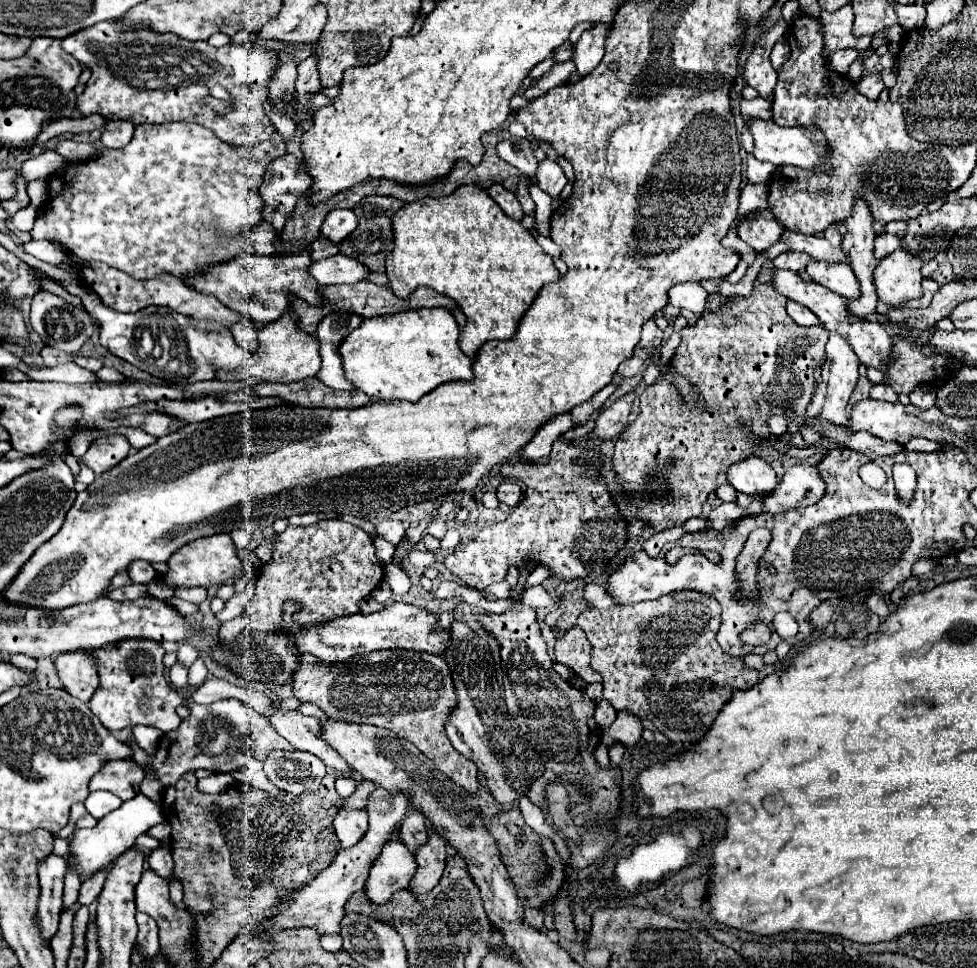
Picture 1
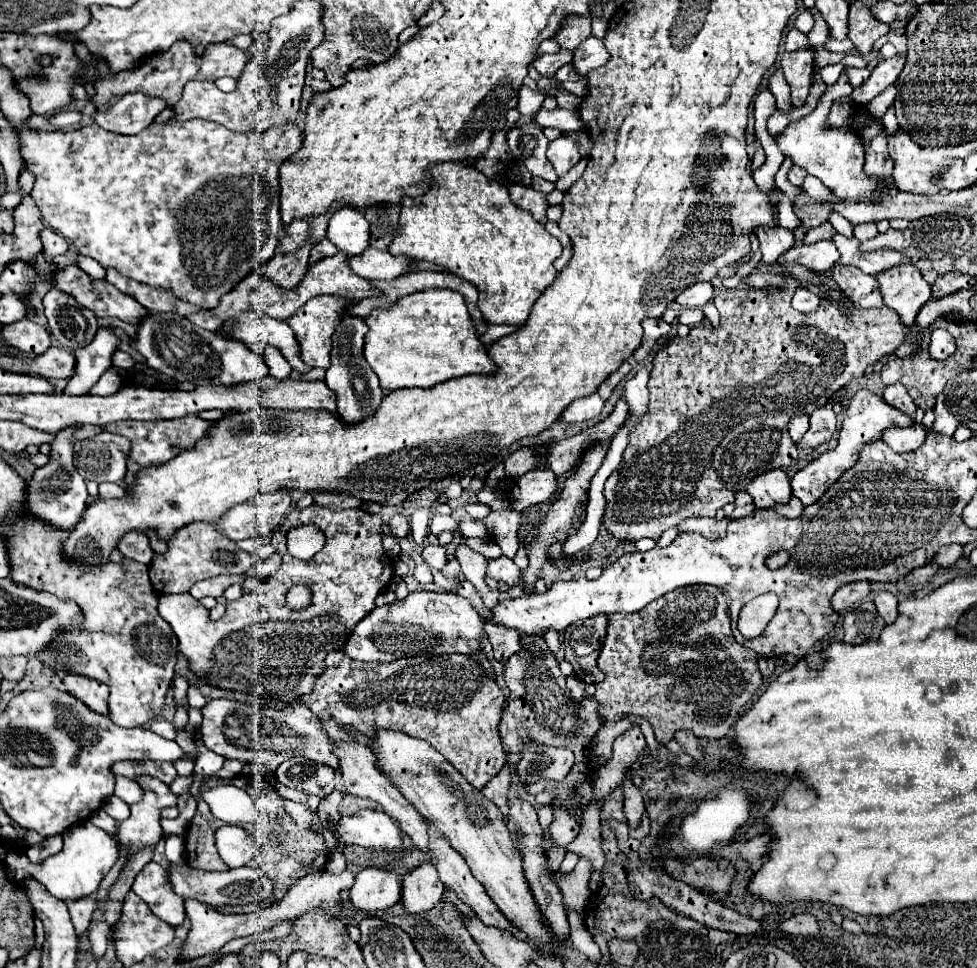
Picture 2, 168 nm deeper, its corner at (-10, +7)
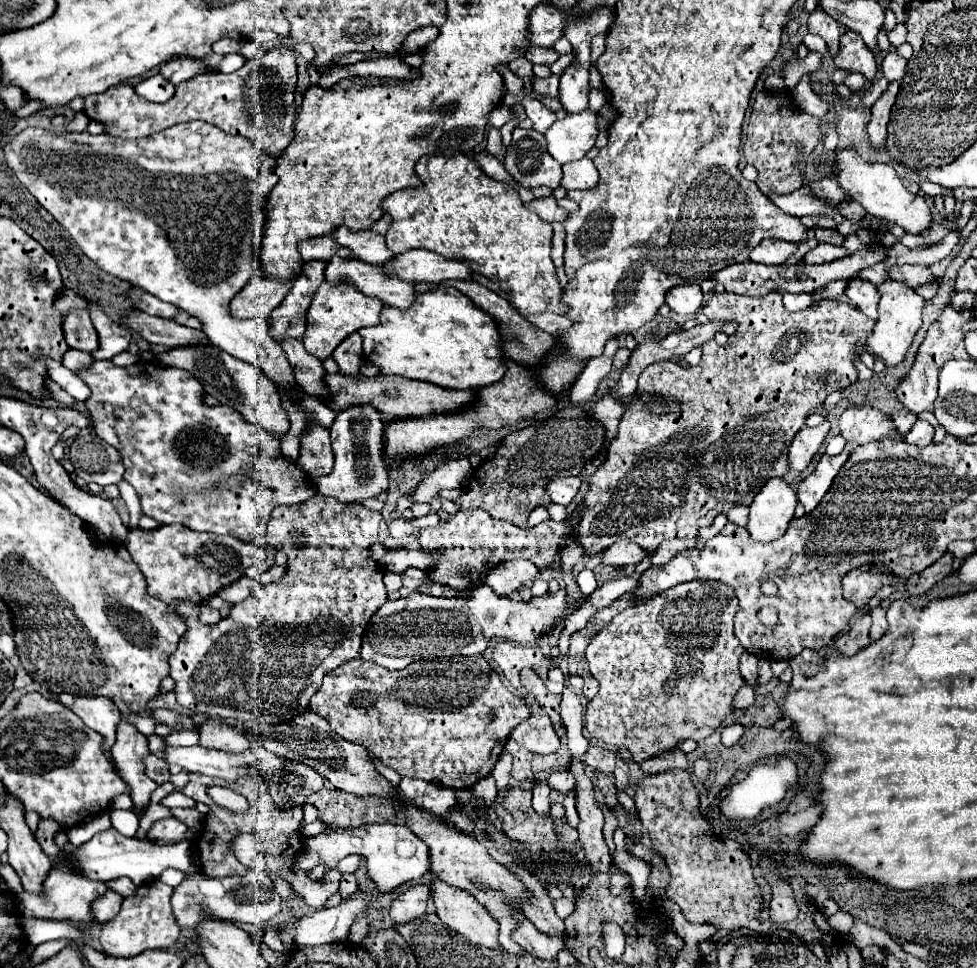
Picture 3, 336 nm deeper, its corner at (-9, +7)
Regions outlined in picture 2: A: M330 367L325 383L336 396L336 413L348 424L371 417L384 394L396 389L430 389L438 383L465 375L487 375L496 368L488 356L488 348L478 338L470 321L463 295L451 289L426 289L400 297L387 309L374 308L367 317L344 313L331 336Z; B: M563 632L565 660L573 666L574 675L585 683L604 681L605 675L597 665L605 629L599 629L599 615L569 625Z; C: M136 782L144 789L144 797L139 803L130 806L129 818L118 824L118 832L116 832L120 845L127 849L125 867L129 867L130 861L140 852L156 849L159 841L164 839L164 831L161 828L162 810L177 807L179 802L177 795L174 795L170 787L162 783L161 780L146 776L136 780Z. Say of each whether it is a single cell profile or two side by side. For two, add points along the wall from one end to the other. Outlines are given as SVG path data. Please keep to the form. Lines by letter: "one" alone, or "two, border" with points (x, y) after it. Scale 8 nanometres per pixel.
A: two, border (365, 318), (368, 331), (363, 337), (362, 355), (378, 379), (380, 387), (385, 392)
B: one
C: one

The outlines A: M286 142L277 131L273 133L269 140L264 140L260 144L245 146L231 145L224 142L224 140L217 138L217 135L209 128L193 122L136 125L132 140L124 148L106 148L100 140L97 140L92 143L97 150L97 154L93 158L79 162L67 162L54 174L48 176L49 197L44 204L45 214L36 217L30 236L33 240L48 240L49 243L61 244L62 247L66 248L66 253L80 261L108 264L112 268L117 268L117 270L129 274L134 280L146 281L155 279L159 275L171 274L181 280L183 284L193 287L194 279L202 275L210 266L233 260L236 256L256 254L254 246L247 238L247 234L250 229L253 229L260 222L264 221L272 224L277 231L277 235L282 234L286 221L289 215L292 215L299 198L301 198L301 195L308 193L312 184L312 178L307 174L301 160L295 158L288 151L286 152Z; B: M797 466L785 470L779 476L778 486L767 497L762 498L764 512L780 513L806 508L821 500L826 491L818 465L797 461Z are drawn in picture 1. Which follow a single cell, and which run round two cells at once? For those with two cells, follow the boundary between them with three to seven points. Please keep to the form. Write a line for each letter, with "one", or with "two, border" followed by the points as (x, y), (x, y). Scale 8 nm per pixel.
A: two, border (286, 153), (274, 159), (264, 169), (258, 188), (263, 202), (263, 220)
B: one

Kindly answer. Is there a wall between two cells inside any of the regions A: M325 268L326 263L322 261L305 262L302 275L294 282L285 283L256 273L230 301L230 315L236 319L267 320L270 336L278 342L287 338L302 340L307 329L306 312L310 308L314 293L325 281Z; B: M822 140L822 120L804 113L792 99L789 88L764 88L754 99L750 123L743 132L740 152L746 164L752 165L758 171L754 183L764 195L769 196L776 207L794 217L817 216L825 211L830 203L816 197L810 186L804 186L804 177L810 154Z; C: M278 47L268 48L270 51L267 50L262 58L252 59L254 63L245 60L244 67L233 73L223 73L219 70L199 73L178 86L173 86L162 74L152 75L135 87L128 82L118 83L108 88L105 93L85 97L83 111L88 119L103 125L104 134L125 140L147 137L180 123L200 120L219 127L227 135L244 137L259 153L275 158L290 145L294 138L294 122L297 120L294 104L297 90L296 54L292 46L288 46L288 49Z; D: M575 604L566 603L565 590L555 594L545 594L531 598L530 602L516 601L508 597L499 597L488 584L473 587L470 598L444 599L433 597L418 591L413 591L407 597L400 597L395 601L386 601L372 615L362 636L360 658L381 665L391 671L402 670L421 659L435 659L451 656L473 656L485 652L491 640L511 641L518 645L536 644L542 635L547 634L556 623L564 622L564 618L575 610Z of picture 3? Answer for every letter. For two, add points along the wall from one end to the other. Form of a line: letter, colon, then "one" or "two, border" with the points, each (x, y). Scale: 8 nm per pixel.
A: two, border (293, 282), (283, 299), (269, 314), (267, 320)
B: two, border (803, 186), (787, 193), (773, 192), (769, 196)
C: two, border (175, 86), (172, 95), (163, 102), (148, 100), (138, 94), (134, 89), (135, 87)
D: one

